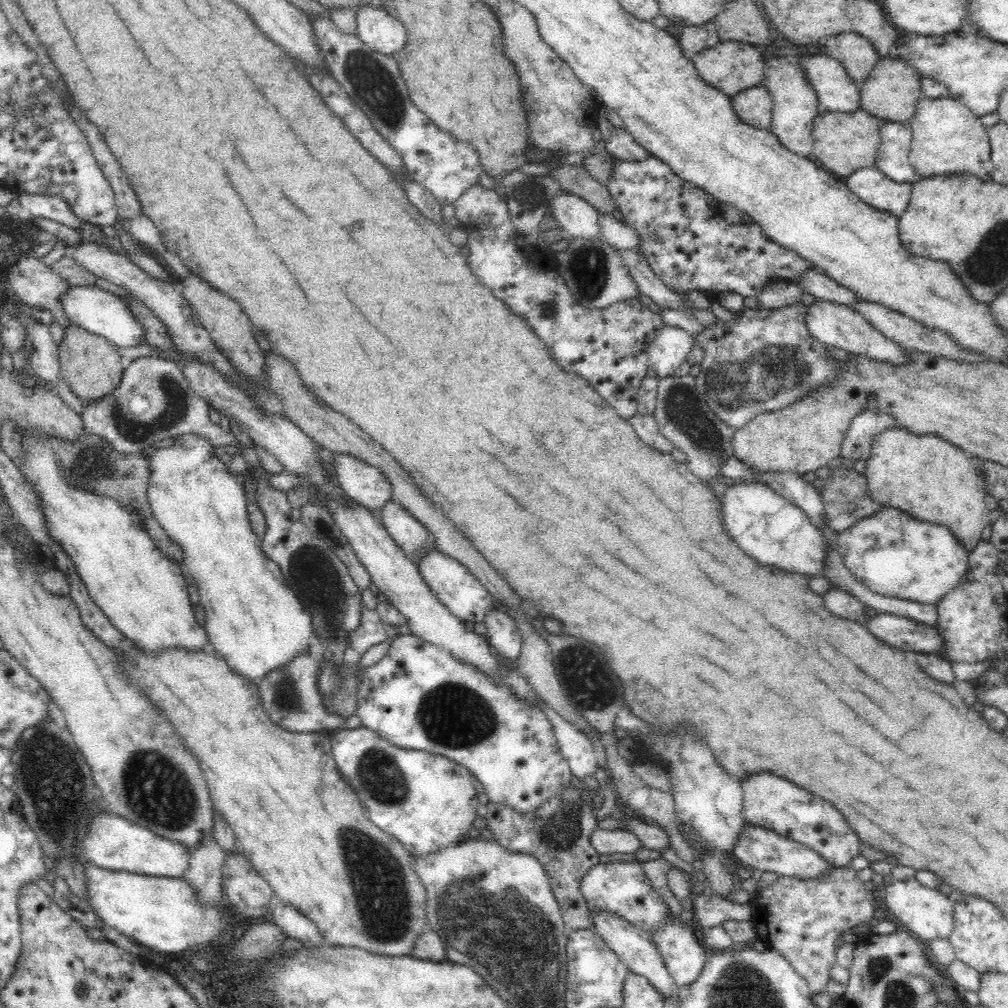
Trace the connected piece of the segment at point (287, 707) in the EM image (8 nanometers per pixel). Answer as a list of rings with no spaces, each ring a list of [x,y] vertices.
[[[309,650],[294,656],[284,668],[270,670],[270,674],[260,678],[258,688],[264,712],[270,720],[284,730],[292,732],[324,732],[324,730],[344,729],[346,721],[336,713],[330,713],[323,696],[319,693],[317,674],[319,664],[312,659]]]

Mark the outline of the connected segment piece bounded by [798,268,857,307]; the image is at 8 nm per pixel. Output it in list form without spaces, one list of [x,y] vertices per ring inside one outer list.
[[[808,268],[798,278],[799,286],[816,299],[852,307],[857,298],[848,288],[838,284],[817,268]]]

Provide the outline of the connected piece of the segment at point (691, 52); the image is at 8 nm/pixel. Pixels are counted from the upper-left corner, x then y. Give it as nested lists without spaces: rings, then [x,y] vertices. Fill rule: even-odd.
[[[711,20],[696,26],[684,26],[682,34],[679,36],[680,48],[690,59],[701,50],[720,42],[717,28]]]

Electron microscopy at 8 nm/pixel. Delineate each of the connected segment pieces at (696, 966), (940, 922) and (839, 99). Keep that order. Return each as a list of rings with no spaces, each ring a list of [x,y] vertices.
[[[670,907],[668,908],[669,911],[664,914],[664,922],[650,930],[650,941],[658,947],[658,951],[664,958],[664,964],[670,975],[672,975],[674,982],[679,987],[688,986],[692,982],[696,982],[696,978],[699,977],[698,974],[704,968],[704,964],[706,964],[709,951],[701,945],[700,937],[696,936],[695,929],[698,927],[696,923],[686,924],[686,922],[681,920],[681,914],[678,917],[674,917]]]
[[[915,877],[886,882],[886,906],[902,929],[910,929],[922,940],[950,938],[954,928],[953,902],[936,888],[922,886]]]
[[[817,54],[813,56],[802,56],[799,64],[803,68],[803,73],[807,76],[812,89],[816,90],[819,109],[821,112],[852,112],[858,110],[860,106],[860,88],[848,76],[846,69],[835,58],[827,54]]]

